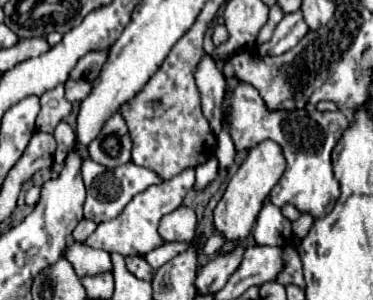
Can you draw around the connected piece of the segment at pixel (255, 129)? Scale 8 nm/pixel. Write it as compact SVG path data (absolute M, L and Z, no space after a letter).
M238 83L232 91L226 89L222 109L230 125L230 137L234 141L236 151L248 151L264 139L272 139L280 145L286 159L286 171L270 191L270 201L274 205L284 207L286 203L290 203L300 213L310 213L314 219L320 219L328 215L328 211L332 211L340 195L340 187L332 173L330 153L342 137L342 131L348 127L348 117L342 111L306 113L302 109L270 113L266 111L260 93L248 83Z

